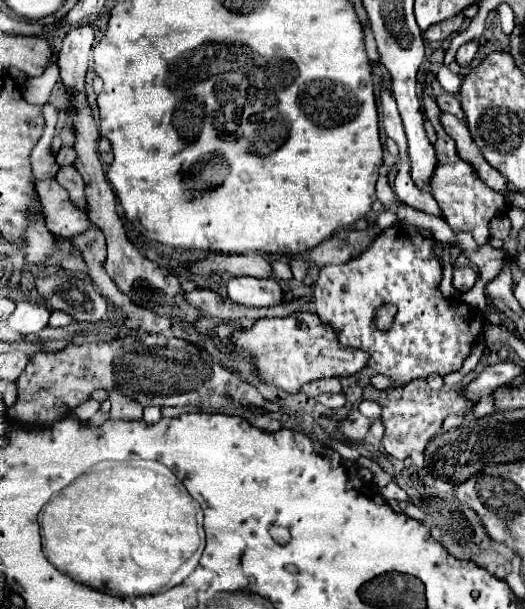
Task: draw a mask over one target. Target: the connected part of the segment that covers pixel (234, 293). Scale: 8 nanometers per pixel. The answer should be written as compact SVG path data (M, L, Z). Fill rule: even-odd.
M232 277L226 283L226 293L230 301L248 307L270 307L282 303L282 289L272 277Z

